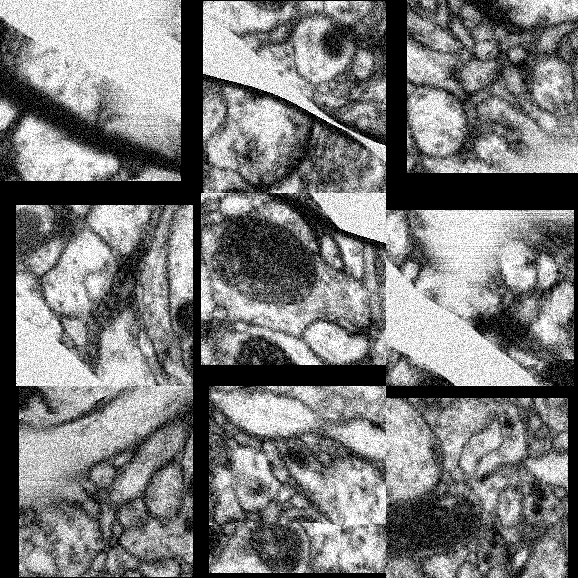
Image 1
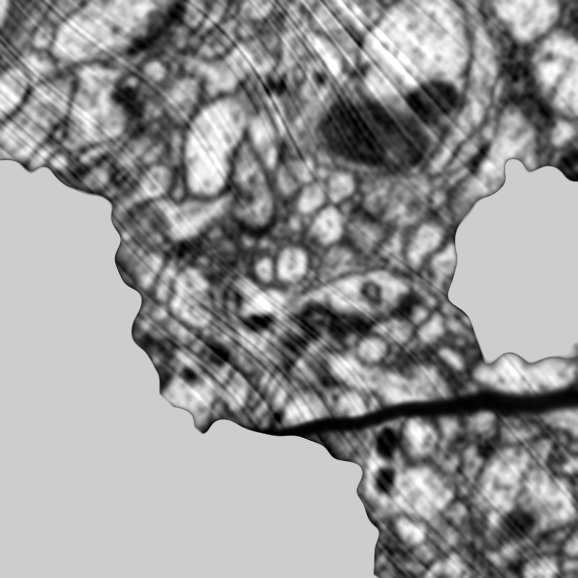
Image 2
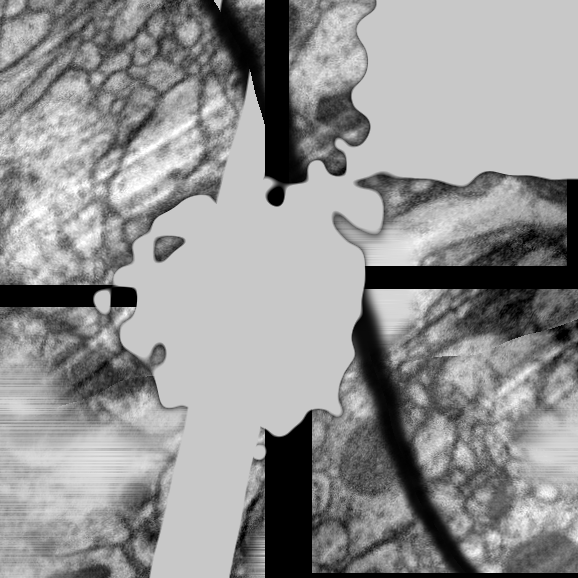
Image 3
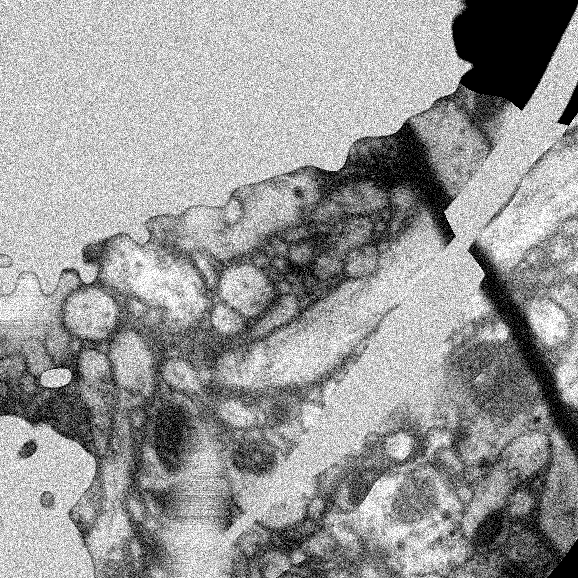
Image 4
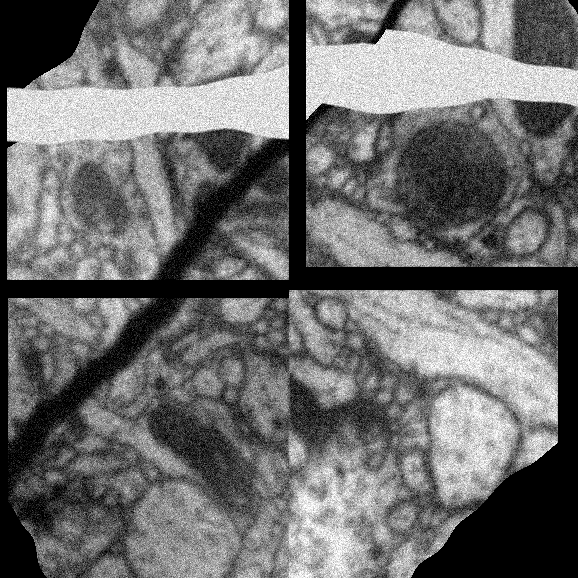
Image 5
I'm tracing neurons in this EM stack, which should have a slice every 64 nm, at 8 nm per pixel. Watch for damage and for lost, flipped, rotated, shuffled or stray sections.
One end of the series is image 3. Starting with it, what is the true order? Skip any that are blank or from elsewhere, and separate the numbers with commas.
3, 2, 1, 5, 4

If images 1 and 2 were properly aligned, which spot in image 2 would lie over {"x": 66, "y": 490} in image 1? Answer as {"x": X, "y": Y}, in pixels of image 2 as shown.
{"x": 517, "y": 436}

